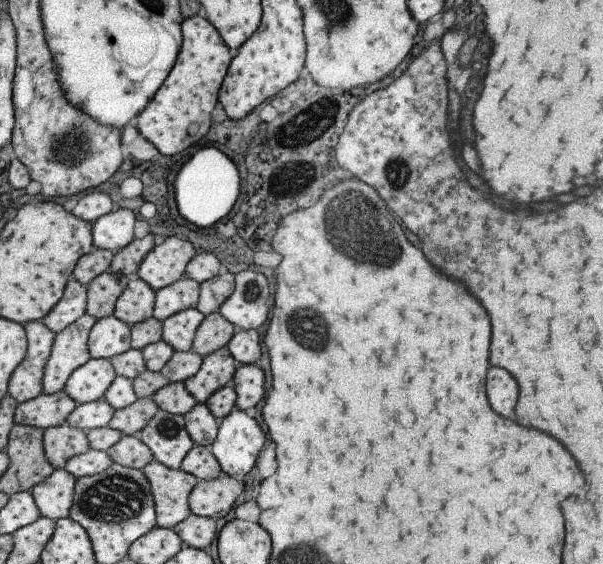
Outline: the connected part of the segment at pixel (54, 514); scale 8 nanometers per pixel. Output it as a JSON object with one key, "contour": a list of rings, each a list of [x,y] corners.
{"contour":[[[53,469],[29,491],[41,516],[55,521],[69,516],[74,485],[75,478],[66,470]]]}

